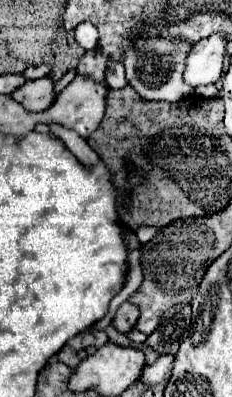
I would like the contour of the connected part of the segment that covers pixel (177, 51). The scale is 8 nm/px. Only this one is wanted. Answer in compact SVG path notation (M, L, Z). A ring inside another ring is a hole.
M140 37L132 47L124 53L124 67L126 67L126 79L128 85L144 97L144 101L180 101L194 93L190 85L184 83L182 71L184 71L184 57L190 51L190 43L182 41L168 41L164 37L150 39Z

